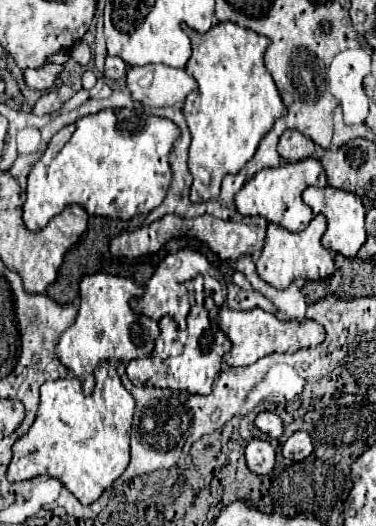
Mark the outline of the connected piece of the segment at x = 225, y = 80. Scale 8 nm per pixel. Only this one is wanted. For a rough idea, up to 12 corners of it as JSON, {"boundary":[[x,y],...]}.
{"boundary":[[234,22],[192,40],[190,202],[218,198],[286,106],[266,36]]}

